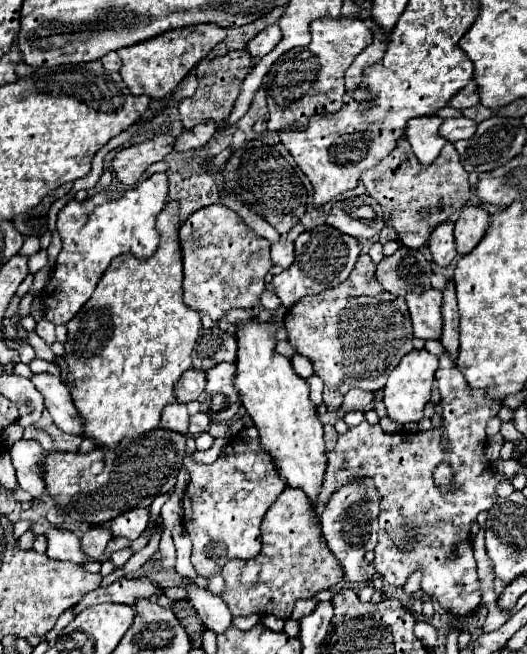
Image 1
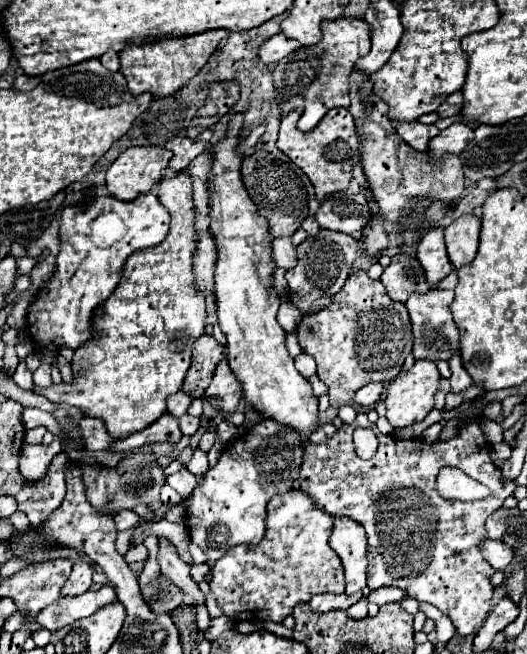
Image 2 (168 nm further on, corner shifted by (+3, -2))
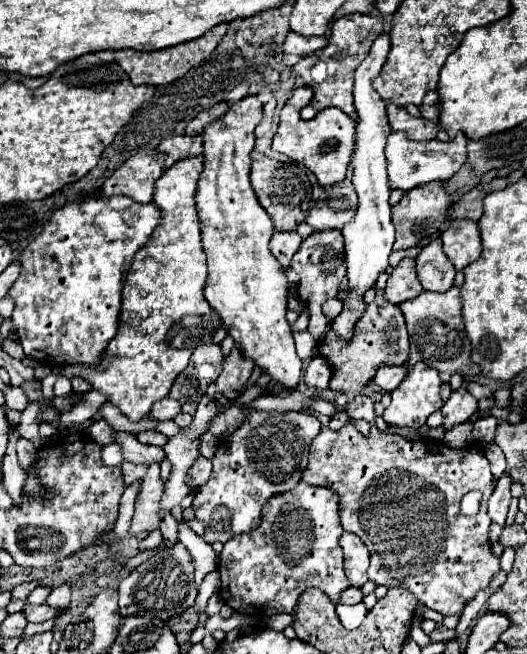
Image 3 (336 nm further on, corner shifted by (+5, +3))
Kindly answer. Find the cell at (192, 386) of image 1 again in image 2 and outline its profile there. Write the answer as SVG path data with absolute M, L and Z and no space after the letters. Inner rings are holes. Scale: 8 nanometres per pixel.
M177 391L175 395L171 395L167 399L167 413L173 415L173 417L181 417L181 415L187 413L189 403L191 403L191 399L183 391Z

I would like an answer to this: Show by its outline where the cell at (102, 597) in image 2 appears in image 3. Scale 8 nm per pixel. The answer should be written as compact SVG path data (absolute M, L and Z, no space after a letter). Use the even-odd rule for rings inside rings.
M27 604L23 608L23 612L25 612L25 616L27 616L29 622L47 622L47 620L53 620L59 614L63 614L63 610L57 612L57 608L49 608L49 604L41 604L41 606Z

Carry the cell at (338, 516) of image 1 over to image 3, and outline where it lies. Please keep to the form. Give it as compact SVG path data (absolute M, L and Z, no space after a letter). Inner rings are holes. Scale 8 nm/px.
M343 532L339 538L339 544L345 554L345 574L351 582L351 586L363 586L367 582L367 568L369 568L369 550L359 540L359 536L353 536L349 532Z

